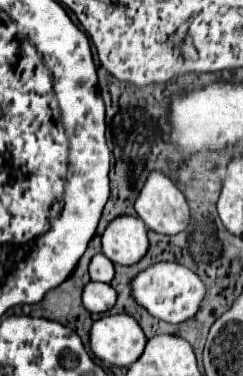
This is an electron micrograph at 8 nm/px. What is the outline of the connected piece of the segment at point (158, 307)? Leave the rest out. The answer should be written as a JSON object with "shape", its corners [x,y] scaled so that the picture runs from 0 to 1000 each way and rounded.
{"shape":[[[728,697],[621,702],[605,718],[580,718],[556,739],[539,739],[531,771],[539,771],[539,787],[556,793],[556,803],[572,814],[588,814],[621,840],[704,856],[704,862],[737,862],[753,851],[802,840],[802,830],[819,824],[819,809],[844,787],[844,766],[835,766],[835,750],[819,745],[819,734]]]}

